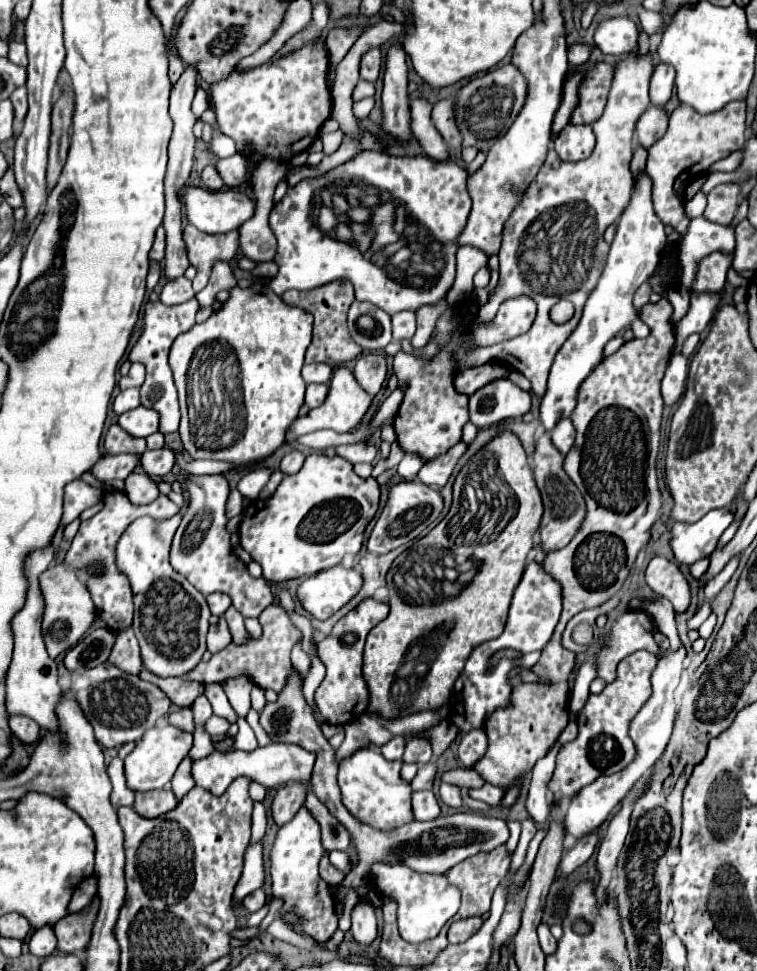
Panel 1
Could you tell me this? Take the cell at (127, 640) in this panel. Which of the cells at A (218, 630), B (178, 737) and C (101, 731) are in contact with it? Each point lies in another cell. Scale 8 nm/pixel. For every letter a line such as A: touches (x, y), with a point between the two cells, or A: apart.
A: apart
B: apart
C: touches (121, 669)

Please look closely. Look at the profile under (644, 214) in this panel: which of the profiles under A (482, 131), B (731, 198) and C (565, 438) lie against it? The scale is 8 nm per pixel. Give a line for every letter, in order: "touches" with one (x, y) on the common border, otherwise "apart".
A: apart
B: apart
C: touches (557, 422)

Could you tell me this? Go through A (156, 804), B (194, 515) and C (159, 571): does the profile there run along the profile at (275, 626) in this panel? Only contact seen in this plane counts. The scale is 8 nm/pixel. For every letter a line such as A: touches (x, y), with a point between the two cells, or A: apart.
A: apart
B: touches (264, 609)
C: touches (192, 669)

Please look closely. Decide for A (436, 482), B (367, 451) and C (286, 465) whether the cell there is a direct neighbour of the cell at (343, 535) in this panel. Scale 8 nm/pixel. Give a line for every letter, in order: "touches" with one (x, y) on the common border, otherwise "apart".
A: apart
B: touches (343, 457)
C: touches (298, 469)

